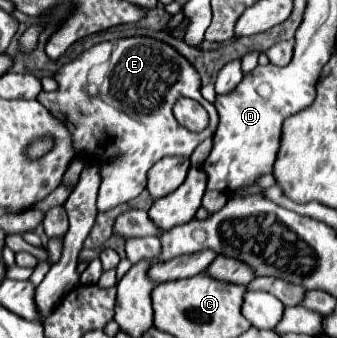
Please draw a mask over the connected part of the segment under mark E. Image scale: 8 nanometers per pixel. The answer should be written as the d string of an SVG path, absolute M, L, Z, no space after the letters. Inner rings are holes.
M122 37L122 39L96 43L90 49L82 51L70 63L62 65L54 75L54 79L58 81L58 89L50 93L40 91L36 99L46 109L50 109L50 113L56 119L64 121L66 129L70 131L72 147L76 155L82 153L82 157L86 157L88 161L100 161L102 183L98 189L98 211L108 211L120 203L138 197L146 187L146 173L156 161L168 155L190 157L196 145L200 145L200 141L214 137L216 133L218 113L214 103L206 101L200 93L202 89L200 73L172 45L158 41L154 37ZM178 97L194 97L208 111L210 123L202 133L188 131L174 119L172 107Z

